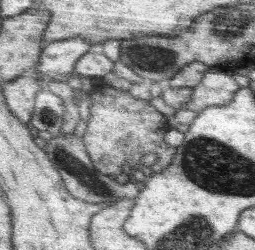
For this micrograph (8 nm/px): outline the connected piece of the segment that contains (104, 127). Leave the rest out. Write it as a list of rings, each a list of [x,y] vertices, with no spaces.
[[[96,84],[90,99],[92,107],[90,118],[86,122],[87,128],[81,137],[93,166],[104,176],[117,175],[122,172],[122,165],[129,165],[132,168],[141,166],[140,160],[146,153],[156,153],[158,160],[149,166],[155,173],[164,171],[173,161],[177,153],[176,147],[165,144],[164,134],[171,128],[170,115],[162,115],[153,105],[142,99],[135,99],[128,91],[116,90],[108,85]]]

